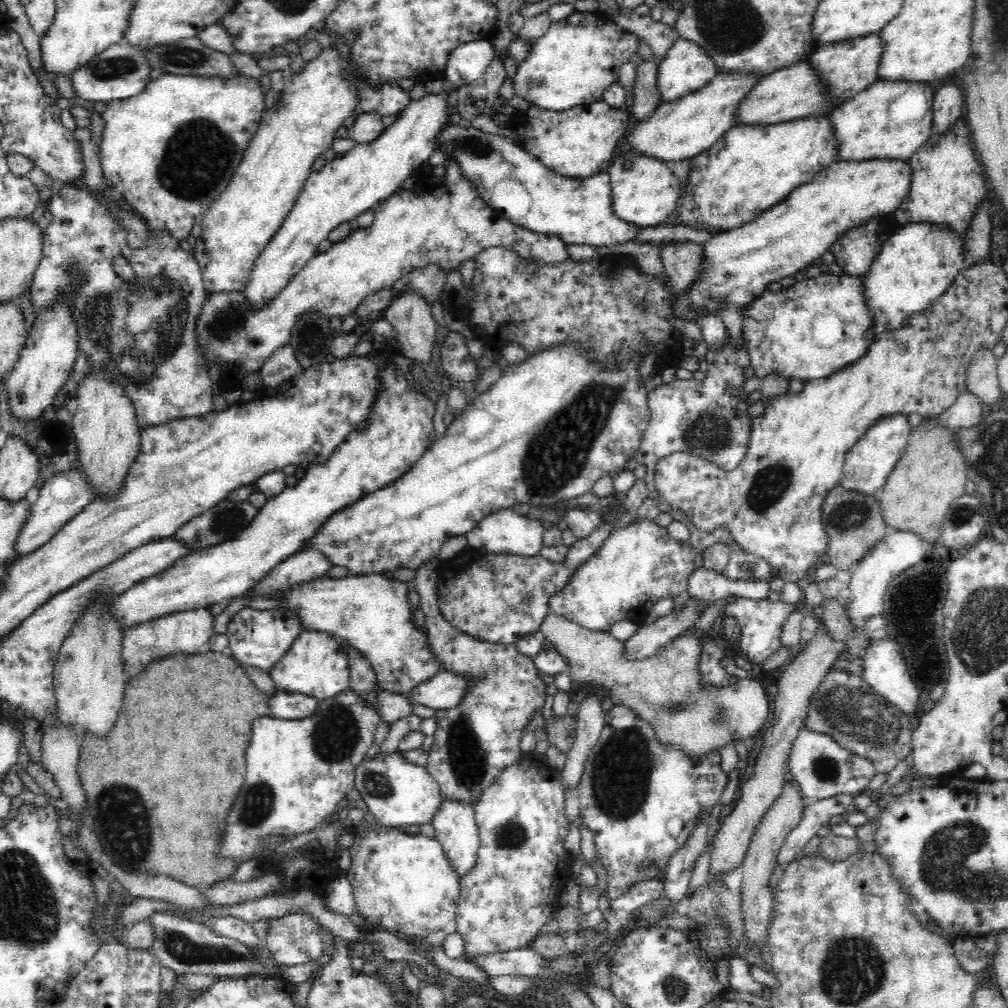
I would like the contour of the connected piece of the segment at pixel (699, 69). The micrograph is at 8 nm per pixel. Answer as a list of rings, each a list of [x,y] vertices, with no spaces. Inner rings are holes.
[[[679,39],[657,68],[657,90],[664,103],[704,88],[716,76],[717,66],[701,46]]]

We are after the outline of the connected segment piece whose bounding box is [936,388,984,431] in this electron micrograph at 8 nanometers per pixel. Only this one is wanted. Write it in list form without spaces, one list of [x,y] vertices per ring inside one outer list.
[[[967,388],[958,395],[954,404],[950,405],[942,414],[937,415],[937,424],[949,430],[958,429],[960,427],[968,428],[978,424],[984,405],[978,401],[978,397],[970,394]]]

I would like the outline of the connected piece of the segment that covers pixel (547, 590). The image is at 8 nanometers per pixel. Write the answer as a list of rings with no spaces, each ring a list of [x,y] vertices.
[[[616,494],[614,500],[608,506],[618,506],[618,510],[606,508],[606,514],[603,513],[602,515],[602,523],[594,528],[594,532],[586,538],[579,539],[569,548],[565,564],[546,560],[539,554],[531,557],[516,556],[514,554],[480,552],[477,549],[466,550],[464,554],[460,554],[450,561],[441,561],[437,568],[437,589],[439,610],[442,611],[443,617],[456,631],[479,641],[510,645],[514,644],[518,638],[530,635],[530,632],[538,635],[542,618],[549,612],[550,598],[568,582],[570,574],[580,564],[584,564],[592,554],[598,552],[611,532],[619,528],[620,522],[615,520],[615,514],[617,517],[619,513],[627,514],[623,504],[623,495]]]

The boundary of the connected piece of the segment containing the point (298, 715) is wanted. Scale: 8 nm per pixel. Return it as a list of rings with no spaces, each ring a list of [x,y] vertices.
[[[277,689],[266,695],[272,717],[283,720],[303,720],[314,714],[319,700],[311,696],[294,694]]]

